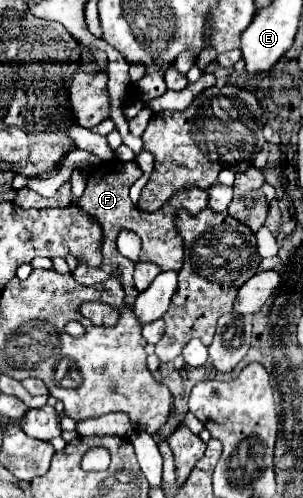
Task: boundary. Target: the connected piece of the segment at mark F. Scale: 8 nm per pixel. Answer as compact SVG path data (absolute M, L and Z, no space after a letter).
M109 162L109 164L115 164L113 168L107 168L107 170L101 170L101 172L95 172L89 180L87 180L87 188L85 188L85 194L81 196L79 200L79 208L83 212L87 212L99 226L101 226L101 254L103 254L103 262L93 268L89 264L79 264L77 270L73 270L73 278L79 282L79 284L97 284L101 282L103 278L109 278L109 274L113 270L119 270L121 272L121 280L123 280L123 290L125 290L125 306L131 308L133 306L133 300L135 296L138 296L139 292L135 288L133 281L133 271L135 264L121 256L117 252L117 236L121 230L131 230L135 232L143 246L141 246L141 254L139 254L139 260L141 262L155 262L157 266L161 266L163 270L179 270L181 264L183 264L183 244L181 244L181 236L177 236L177 230L175 230L175 208L163 208L159 212L153 212L153 214L147 214L147 212L141 212L139 208L135 208L135 204L131 202L129 198L129 188L135 184L135 180L141 178L141 168L135 164L135 162Z

